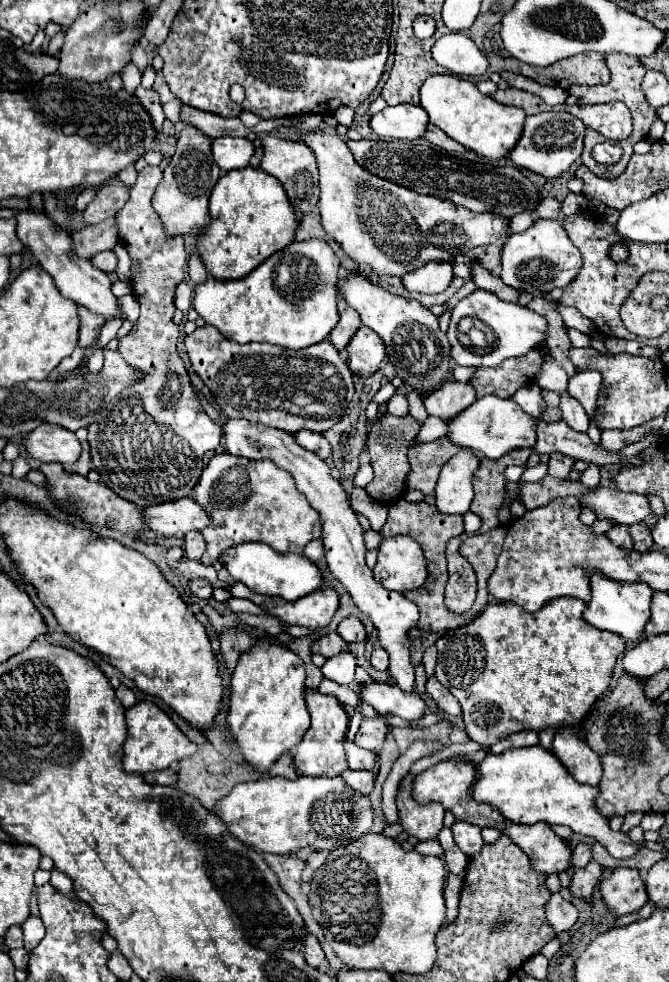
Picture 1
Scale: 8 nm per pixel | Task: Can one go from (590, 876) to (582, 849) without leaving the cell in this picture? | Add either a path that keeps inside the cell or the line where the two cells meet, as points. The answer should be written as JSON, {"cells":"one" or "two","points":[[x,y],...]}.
{"cells":"two","points":[[571,872],[579,870],[584,866],[587,866],[593,859]]}

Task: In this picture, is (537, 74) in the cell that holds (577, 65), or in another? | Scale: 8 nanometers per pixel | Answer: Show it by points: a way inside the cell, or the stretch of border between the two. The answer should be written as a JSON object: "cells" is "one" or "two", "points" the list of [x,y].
{"cells":"one","points":[[557,73]]}

